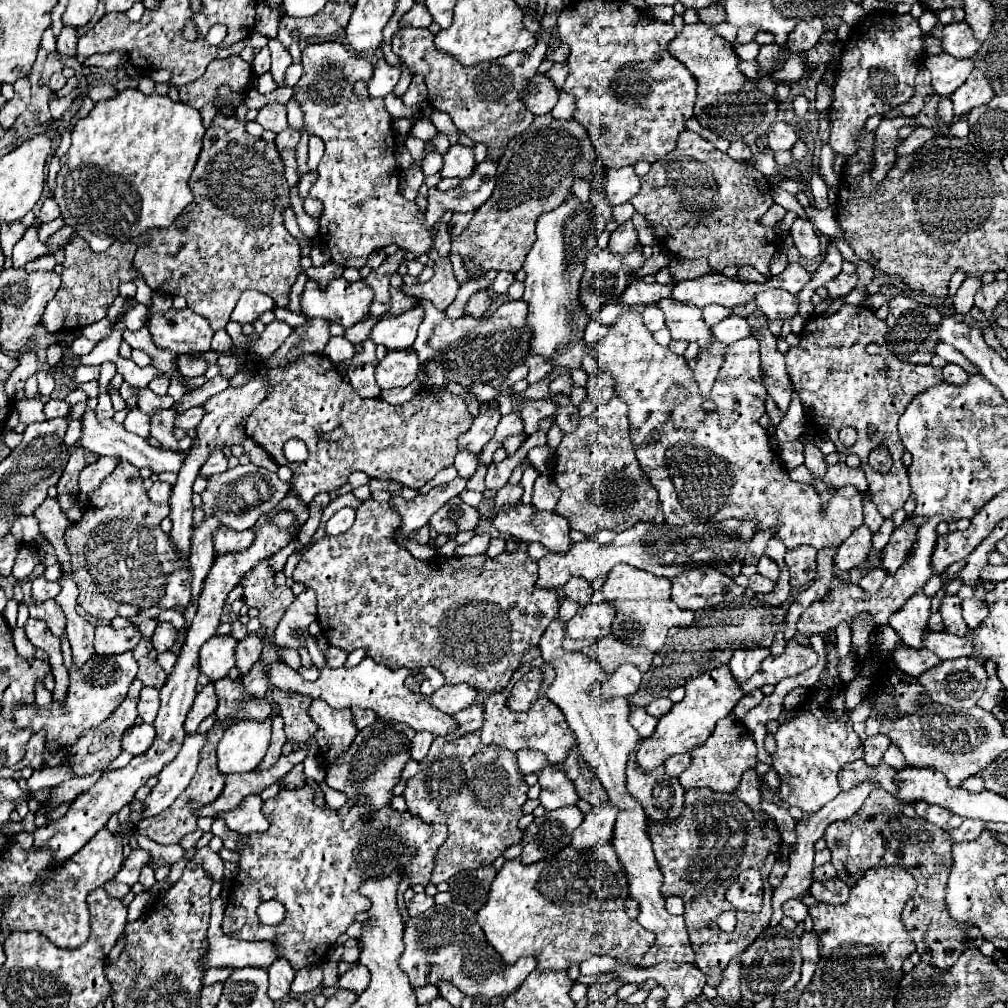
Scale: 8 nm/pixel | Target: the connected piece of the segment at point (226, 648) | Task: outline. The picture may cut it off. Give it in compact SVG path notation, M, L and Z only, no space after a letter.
M214 636L200 648L200 672L204 672L212 682L226 678L228 670L234 666L236 640L232 636Z

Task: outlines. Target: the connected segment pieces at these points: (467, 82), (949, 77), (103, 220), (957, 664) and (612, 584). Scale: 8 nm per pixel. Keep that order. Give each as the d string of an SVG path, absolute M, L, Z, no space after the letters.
M400 28L392 38L392 50L402 58L412 74L424 76L428 88L428 102L442 112L448 112L458 130L470 136L474 142L482 142L488 148L488 160L500 160L510 138L522 134L534 120L528 114L520 94L534 78L540 62L546 56L550 34L540 28L538 44L532 50L512 52L496 62L482 62L476 66L462 66L446 52L434 48L434 36L428 28Z
M946 52L926 60L928 70L932 72L932 88L938 96L950 96L960 84L966 82L968 74L974 70L974 60L958 60Z
M128 88L110 100L96 102L90 114L76 122L72 130L72 146L60 158L62 168L56 176L52 196L62 210L64 224L72 226L78 236L86 238L90 248L96 252L108 250L116 240L128 242L150 228L170 226L194 198L188 178L198 160L204 132L206 128L202 126L200 112L196 108L174 102L156 92L144 96L138 88Z
M956 658L956 660L942 660L938 666L926 670L924 674L918 676L918 682L924 686L932 702L946 704L946 706L952 706L954 710L960 710L960 708L976 706L978 698L984 692L986 678L988 676L986 676L984 664L978 658Z
M616 564L602 586L602 594L608 604L616 608L616 618L612 622L612 636L630 646L644 646L652 652L658 652L666 634L672 626L688 626L694 622L694 612L680 610L670 598L670 578L658 578L650 572L638 570L628 564Z

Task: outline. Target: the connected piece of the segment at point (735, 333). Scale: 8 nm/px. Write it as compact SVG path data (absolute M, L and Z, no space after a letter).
M732 314L732 316L724 318L722 322L718 322L716 326L712 326L712 334L714 334L716 340L724 342L726 346L730 346L730 344L750 336L750 328L748 328L746 318Z

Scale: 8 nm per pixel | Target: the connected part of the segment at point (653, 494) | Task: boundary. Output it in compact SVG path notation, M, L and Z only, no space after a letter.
M612 398L606 406L594 410L594 414L580 418L578 428L564 436L560 446L556 448L556 484L562 484L562 498L556 504L556 514L568 518L570 526L574 530L580 530L586 534L586 538L594 538L596 530L608 528L614 532L622 532L638 522L664 522L658 492L650 484L648 476L640 468L634 456L634 448L628 434L628 408L620 398Z

